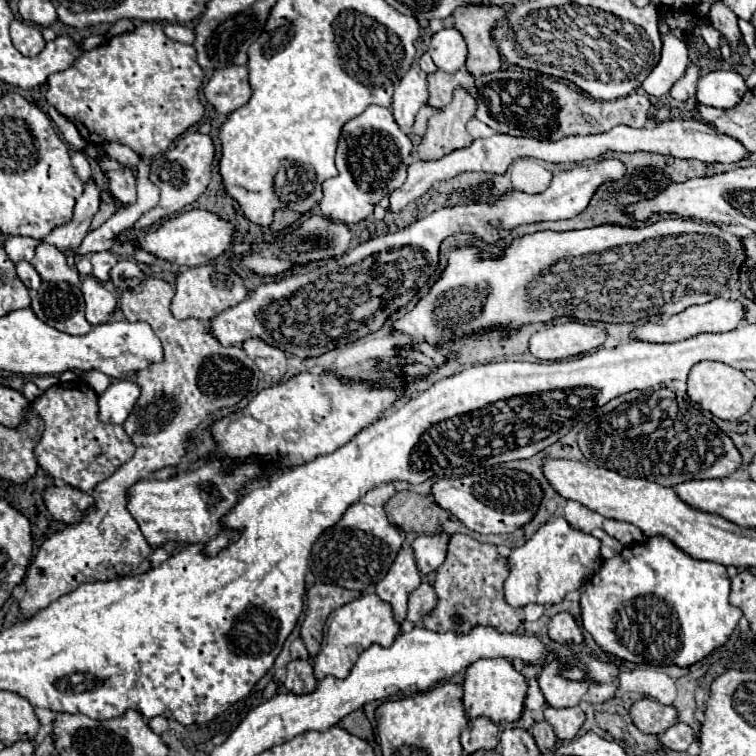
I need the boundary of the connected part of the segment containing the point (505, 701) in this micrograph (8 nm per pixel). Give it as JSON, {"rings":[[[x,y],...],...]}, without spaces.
{"rings":[[[479,659],[471,663],[465,671],[465,681],[463,681],[463,703],[465,703],[465,713],[467,717],[479,717],[485,715],[495,723],[501,721],[517,721],[523,715],[523,703],[527,695],[527,681],[523,673],[519,673],[509,659]]]}

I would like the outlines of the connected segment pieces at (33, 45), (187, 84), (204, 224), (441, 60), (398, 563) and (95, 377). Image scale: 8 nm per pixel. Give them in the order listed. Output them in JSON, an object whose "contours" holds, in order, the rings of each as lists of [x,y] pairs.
{"contours":[[[[23,21],[11,23],[11,41],[17,47],[17,51],[23,53],[25,57],[35,57],[35,53],[45,49],[45,39],[41,35],[41,27],[23,23]]],[[[157,21],[141,23],[135,31],[111,37],[85,57],[77,59],[69,69],[49,77],[47,103],[61,115],[75,123],[81,137],[87,143],[121,141],[129,145],[139,157],[153,157],[165,151],[181,133],[203,117],[203,105],[199,101],[199,87],[203,71],[195,61],[193,45],[185,45],[169,39],[163,33],[163,25]]],[[[191,209],[187,213],[181,213],[161,223],[157,231],[145,233],[145,237],[139,239],[139,247],[175,265],[199,267],[215,261],[219,255],[227,251],[227,247],[231,247],[233,231],[235,227],[227,219],[223,219],[219,213],[205,211],[205,209]]],[[[447,25],[431,37],[429,53],[441,71],[455,73],[465,65],[467,45],[461,33],[455,27]]],[[[401,547],[389,573],[385,575],[383,581],[377,583],[375,593],[393,605],[393,613],[397,617],[397,621],[401,623],[407,615],[407,597],[413,589],[417,589],[417,585],[421,583],[421,575],[417,569],[417,561],[413,555],[411,547]]],[[[95,370],[85,373],[83,379],[97,395],[103,393],[103,391],[109,387],[109,383],[111,383],[111,377],[109,377],[109,375]]]]}

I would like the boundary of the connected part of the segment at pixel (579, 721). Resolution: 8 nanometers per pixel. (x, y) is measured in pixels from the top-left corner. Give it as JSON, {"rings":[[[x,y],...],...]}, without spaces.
{"rings":[[[547,707],[545,709],[545,721],[553,727],[557,739],[569,741],[579,733],[579,729],[585,721],[585,713],[581,707],[565,707],[565,709]]]}

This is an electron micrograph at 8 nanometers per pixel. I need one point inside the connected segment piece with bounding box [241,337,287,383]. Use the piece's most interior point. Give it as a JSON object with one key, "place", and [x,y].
{"place":[272,362]}

